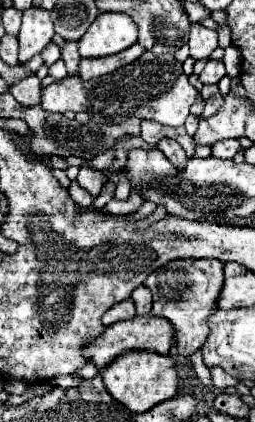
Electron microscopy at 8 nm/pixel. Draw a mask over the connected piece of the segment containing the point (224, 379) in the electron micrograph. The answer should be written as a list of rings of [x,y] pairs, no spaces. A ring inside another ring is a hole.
[[[214,367],[212,369],[212,381],[214,381],[214,385],[218,387],[218,389],[226,389],[226,387],[230,387],[230,385],[236,385],[238,381],[232,377],[232,375],[228,375],[226,371],[222,371],[222,369],[218,369],[218,367]]]

